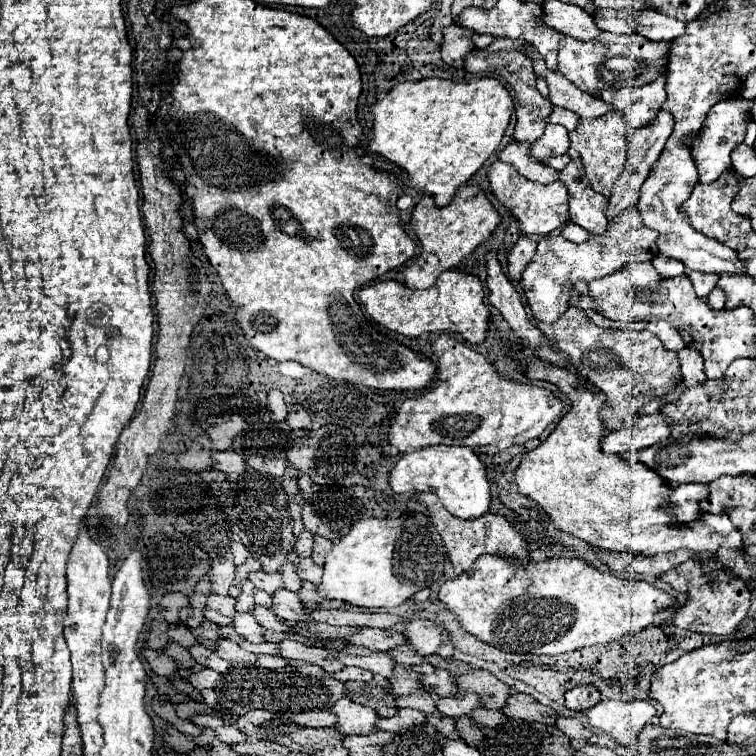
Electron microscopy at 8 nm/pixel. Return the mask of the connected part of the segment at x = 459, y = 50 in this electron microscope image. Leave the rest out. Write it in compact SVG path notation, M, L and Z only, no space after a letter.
M450 25L444 29L444 43L442 43L442 61L450 67L464 67L464 55L470 53L474 49L474 41L472 41L472 31L458 27L458 25Z

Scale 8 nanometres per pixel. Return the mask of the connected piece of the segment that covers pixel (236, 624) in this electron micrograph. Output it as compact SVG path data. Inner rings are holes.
M236 613L232 617L232 627L234 631L248 643L260 643L264 641L264 627L260 627L254 619L252 613Z

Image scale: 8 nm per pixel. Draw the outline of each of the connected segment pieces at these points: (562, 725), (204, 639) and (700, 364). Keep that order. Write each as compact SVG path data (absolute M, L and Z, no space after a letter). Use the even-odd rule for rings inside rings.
M558 717L554 725L572 741L588 741L588 737L590 737L590 729L586 729L578 719Z
M204 619L196 629L192 629L192 635L194 635L194 639L200 643L200 645L204 645L204 647L214 647L216 645L216 633L218 633L218 625L216 623L210 623L208 619Z
M684 347L678 353L678 359L680 359L680 367L682 367L682 375L684 375L684 385L686 387L694 387L694 385L700 385L700 383L706 381L704 361L698 351L694 351L690 347Z

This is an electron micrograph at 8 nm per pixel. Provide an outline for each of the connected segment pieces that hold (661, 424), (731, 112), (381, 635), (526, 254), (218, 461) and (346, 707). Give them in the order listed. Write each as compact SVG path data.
M660 399L646 403L640 409L638 421L604 435L600 441L600 449L608 455L622 455L626 451L638 451L656 443L664 443L670 437L672 427L666 423L664 415L660 415L660 405Z
M744 97L726 99L726 101L718 101L716 105L712 105L712 109L706 115L700 137L692 143L692 159L698 167L700 183L712 183L726 169L732 167L730 153L734 151L736 143L742 143L746 137L746 123L752 119L750 109L752 109L752 99L744 99Z
M362 627L360 631L356 631L354 635L350 635L346 639L346 643L356 645L356 647L366 647L366 649L376 649L376 651L388 651L396 645L402 645L406 639L402 637L402 633L398 633L396 629L366 629Z
M520 237L512 251L508 253L508 275L516 281L520 281L520 275L522 275L522 269L526 263L530 263L530 259L534 257L534 251L536 251L536 241L528 239L528 237Z
M212 451L210 459L212 459L212 467L224 473L242 473L246 467L246 463L234 451Z
M346 697L332 705L330 713L336 715L334 727L336 731L342 731L342 735L368 735L374 731L374 723L378 719L374 709L352 703Z

